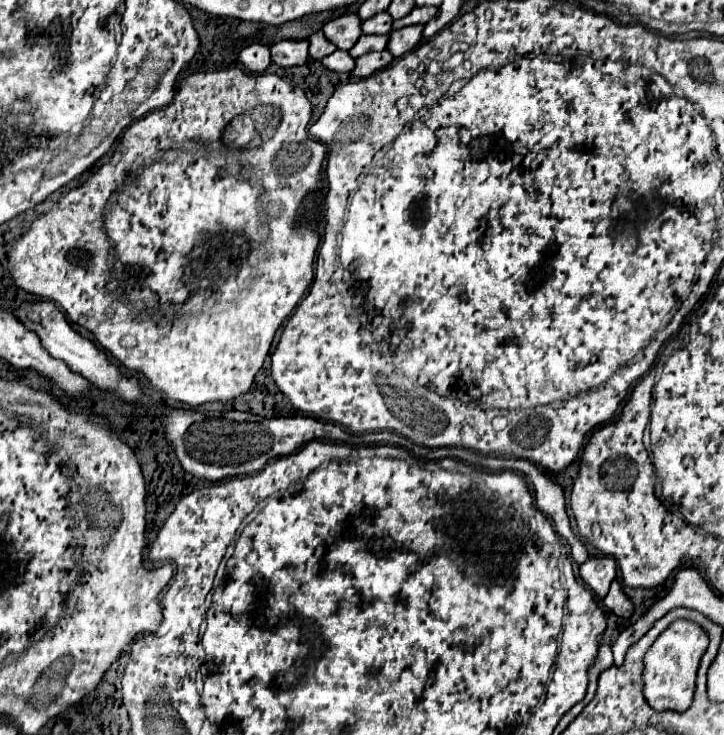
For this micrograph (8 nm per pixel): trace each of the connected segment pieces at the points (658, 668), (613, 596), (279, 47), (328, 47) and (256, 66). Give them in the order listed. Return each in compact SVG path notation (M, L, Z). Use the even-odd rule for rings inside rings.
M674 620L650 646L644 656L644 700L656 710L672 710L672 712L686 712L692 704L694 688L696 688L696 674L700 660L708 648L708 634L692 620Z
M614 580L614 582L610 584L610 590L608 590L608 594L606 594L606 598L604 598L602 602L604 602L604 606L606 606L610 612L614 612L614 614L620 616L620 618L630 618L632 612L634 612L634 604L632 604L630 598L622 592L618 580Z
M280 40L272 46L272 62L282 68L304 64L308 58L308 40Z
M314 32L308 40L310 40L310 58L314 58L314 60L322 60L324 56L328 56L336 50L336 46L322 32Z
M250 44L240 52L240 62L248 72L262 74L270 66L270 46L266 44Z

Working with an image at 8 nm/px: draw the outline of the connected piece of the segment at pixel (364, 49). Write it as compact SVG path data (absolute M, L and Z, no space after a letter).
M362 34L360 40L354 44L354 48L350 50L350 54L354 58L358 58L358 56L374 52L374 50L384 50L388 40L390 40L390 36L366 36L366 34Z

